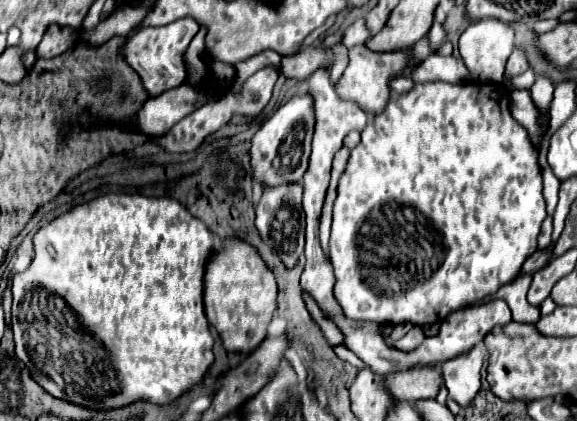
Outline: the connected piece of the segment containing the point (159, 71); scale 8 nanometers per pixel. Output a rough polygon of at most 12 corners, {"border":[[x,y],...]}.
{"border":[[194,18],[142,28],[122,56],[148,96],[186,84]]}

